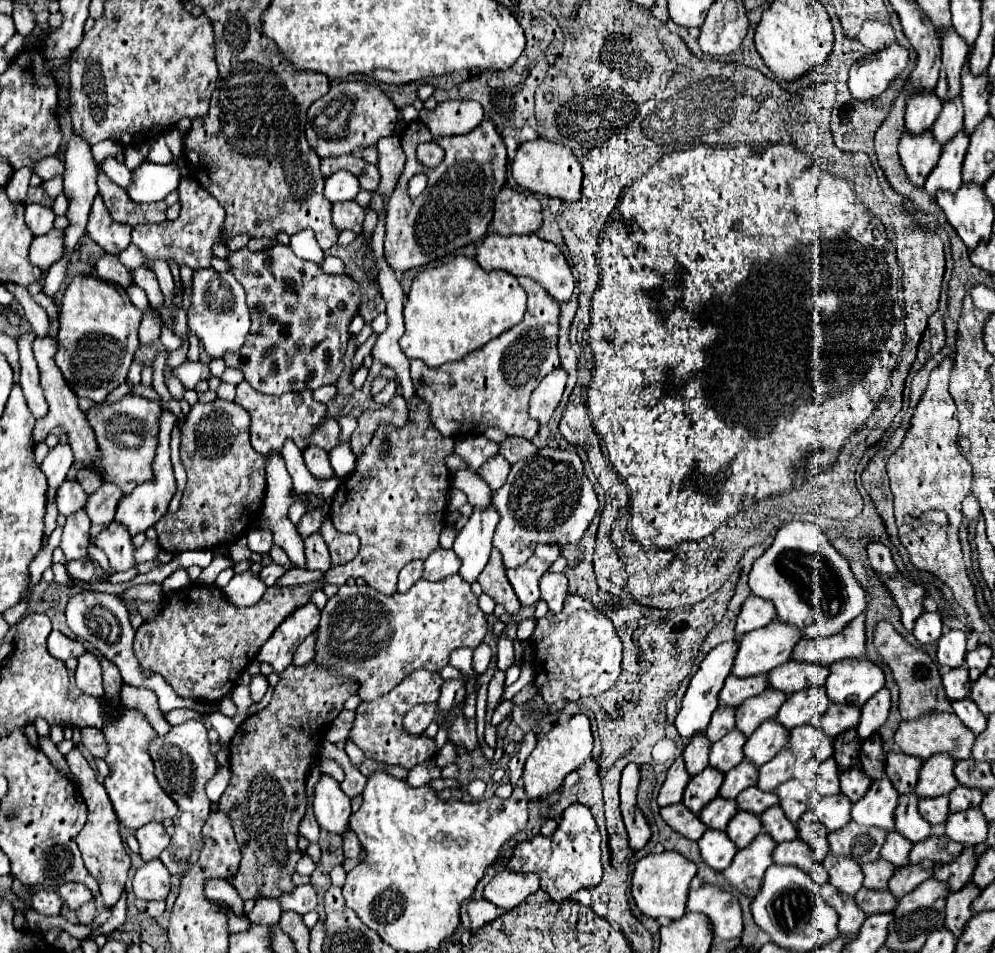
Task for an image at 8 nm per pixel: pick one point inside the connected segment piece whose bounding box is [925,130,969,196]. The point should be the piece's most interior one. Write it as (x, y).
(947, 176)

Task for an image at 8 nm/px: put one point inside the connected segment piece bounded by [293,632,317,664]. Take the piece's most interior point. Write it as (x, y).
(305, 652)

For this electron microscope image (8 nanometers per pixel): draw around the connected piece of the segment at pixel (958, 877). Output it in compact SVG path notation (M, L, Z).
M967 846L953 862L935 864L935 878L941 882L949 882L951 890L961 890L971 880L975 866L977 866L975 846Z

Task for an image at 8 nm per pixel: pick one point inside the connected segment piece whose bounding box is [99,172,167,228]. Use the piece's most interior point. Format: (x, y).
(121, 210)

